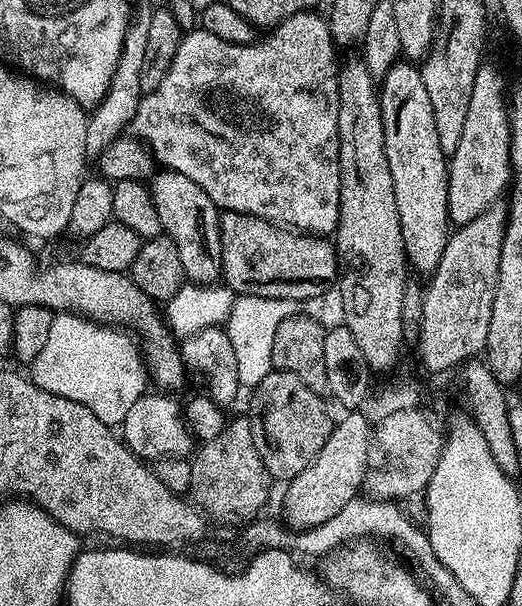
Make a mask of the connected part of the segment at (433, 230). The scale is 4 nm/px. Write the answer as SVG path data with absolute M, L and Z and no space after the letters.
M399 60L392 68L388 68L386 74L381 75L380 97L384 120L384 156L388 156L392 188L396 188L396 212L400 212L400 236L404 236L406 261L423 276L429 276L440 264L440 256L444 256L444 248L452 233L448 216L448 156L440 148L440 140L436 136L436 116L428 88L424 88L424 76L413 61Z

